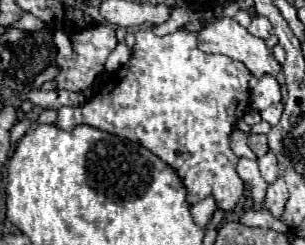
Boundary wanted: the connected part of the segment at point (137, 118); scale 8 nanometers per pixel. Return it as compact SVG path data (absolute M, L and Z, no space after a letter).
M179 28L177 32L165 34L161 38L155 36L151 30L139 30L135 38L137 40L131 48L131 58L115 74L115 84L103 88L81 106L59 108L57 126L61 130L71 130L79 124L89 124L131 142L139 142L143 148L159 156L167 166L177 172L181 184L187 190L189 206L201 202L207 196L213 196L217 210L223 210L225 214L233 212L235 204L245 192L245 184L237 176L237 156L229 148L229 138L233 124L239 122L249 108L247 82L251 78L251 72L237 60L219 54L203 54L197 48L197 32L189 32L185 28Z

